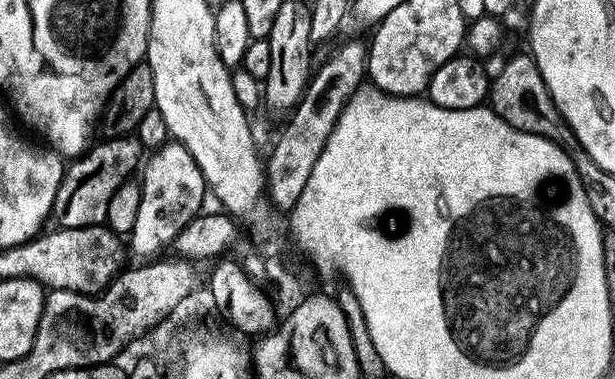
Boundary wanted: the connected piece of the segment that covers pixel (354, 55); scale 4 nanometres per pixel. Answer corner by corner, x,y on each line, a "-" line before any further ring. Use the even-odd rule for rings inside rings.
359,40
345,41
320,68
318,65
314,69
305,94
300,98
298,106
286,117
287,125
284,126
283,133
280,134
279,141
276,142
275,149
271,152
271,157
266,157
265,160
267,192
276,209
290,210
294,208
297,198
301,198
301,190
305,190
305,182
309,182
309,174
313,174
313,166
321,150
325,150
325,142
329,134
333,134
333,126
337,126
337,118
341,118
347,99
364,83
367,76
368,51
368,45
364,41
363,44

